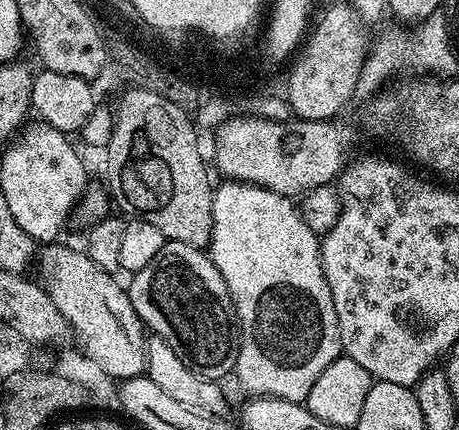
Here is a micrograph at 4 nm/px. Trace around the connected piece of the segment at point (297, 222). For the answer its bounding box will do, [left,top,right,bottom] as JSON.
[208,181,343,403]

